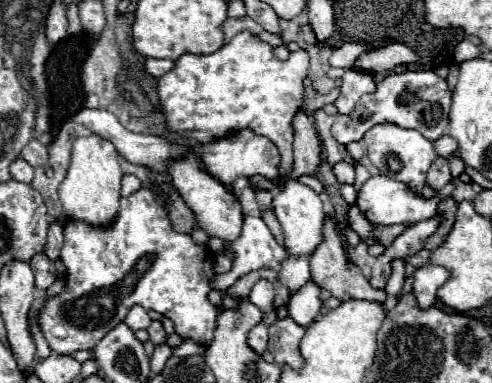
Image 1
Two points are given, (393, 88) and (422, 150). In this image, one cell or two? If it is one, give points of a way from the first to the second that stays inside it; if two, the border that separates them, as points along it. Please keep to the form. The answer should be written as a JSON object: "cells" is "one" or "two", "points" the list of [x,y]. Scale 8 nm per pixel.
{"cells":"two","points":[[362,142],[364,134],[368,130],[377,125],[384,124],[395,124],[400,128],[417,130],[422,136],[432,141]]}

